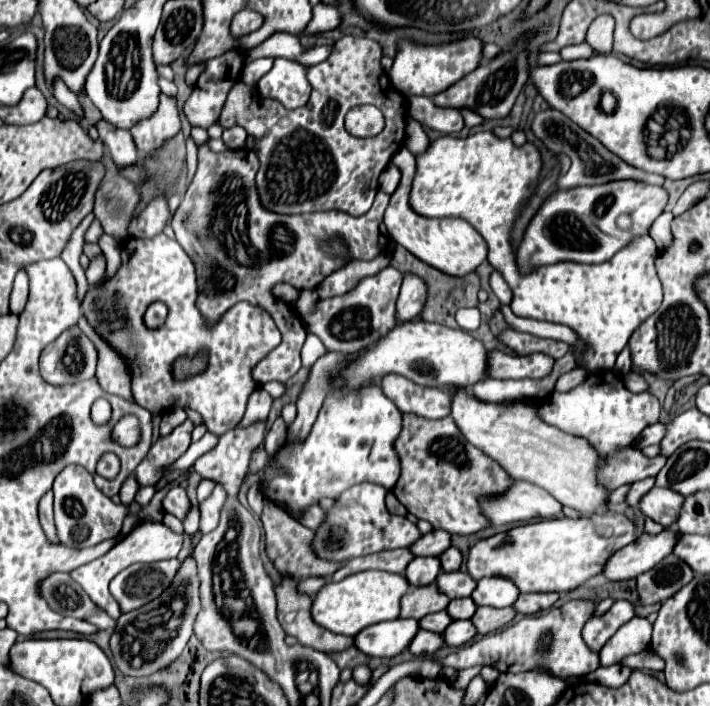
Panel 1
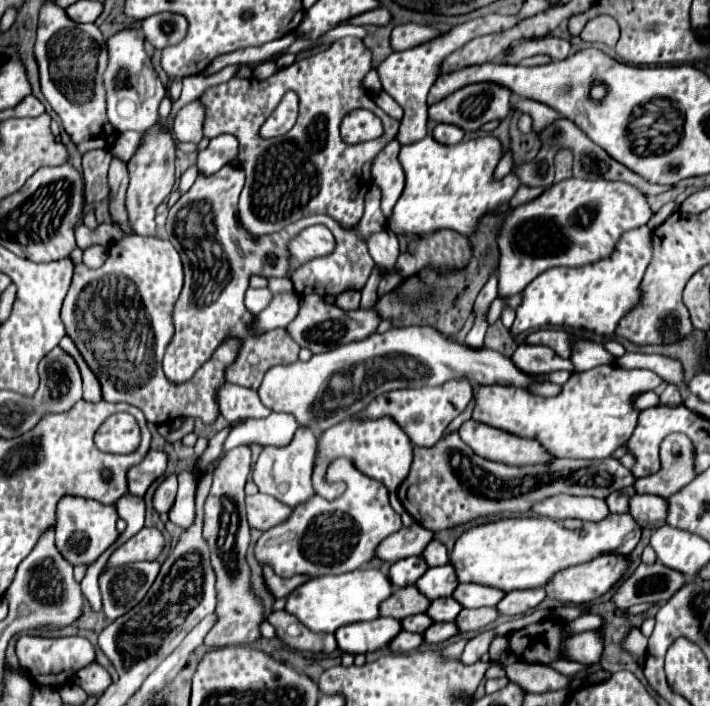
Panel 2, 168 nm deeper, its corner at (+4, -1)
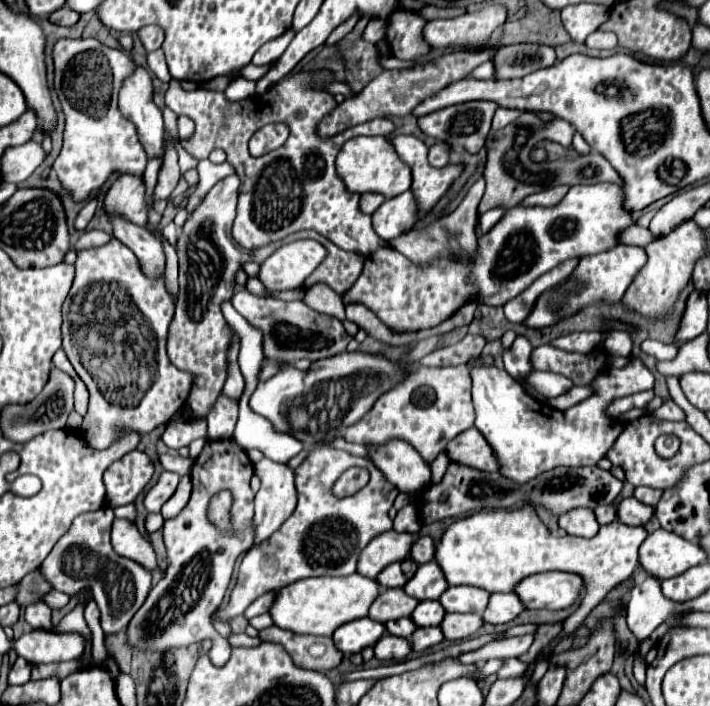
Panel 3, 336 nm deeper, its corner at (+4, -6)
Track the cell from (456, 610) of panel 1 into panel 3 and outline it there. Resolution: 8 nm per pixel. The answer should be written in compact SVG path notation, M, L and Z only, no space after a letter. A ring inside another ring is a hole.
M424 600L414 608L414 614L410 614L410 620L416 626L440 626L444 618L444 608L436 600Z

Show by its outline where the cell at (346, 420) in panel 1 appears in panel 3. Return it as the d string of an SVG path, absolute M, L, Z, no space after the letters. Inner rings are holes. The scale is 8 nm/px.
M392 440L386 446L368 446L372 462L400 492L420 492L430 484L430 464L404 440Z

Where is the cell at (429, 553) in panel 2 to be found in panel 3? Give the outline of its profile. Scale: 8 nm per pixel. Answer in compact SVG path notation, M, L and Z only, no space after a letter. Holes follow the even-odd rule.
M418 536L410 548L410 558L418 564L434 560L434 540L430 536Z

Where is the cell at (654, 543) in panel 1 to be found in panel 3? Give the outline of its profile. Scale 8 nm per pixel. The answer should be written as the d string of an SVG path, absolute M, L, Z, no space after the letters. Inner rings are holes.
M542 572L524 578L514 586L520 602L532 608L546 608L546 610L560 610L568 608L576 602L576 596L582 590L582 578L568 572Z

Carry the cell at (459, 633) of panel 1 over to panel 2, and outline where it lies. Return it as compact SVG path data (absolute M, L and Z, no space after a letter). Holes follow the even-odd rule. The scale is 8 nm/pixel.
M434 623L430 629L426 629L424 633L424 641L430 645L438 645L442 641L452 639L454 635L458 635L458 625L456 623Z

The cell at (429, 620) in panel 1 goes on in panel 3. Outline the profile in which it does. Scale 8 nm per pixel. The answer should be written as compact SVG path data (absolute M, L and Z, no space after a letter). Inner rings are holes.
M400 618L400 620L394 620L394 622L386 622L386 632L392 634L392 636L402 636L402 638L410 638L412 632L416 630L414 622L410 622L410 618Z

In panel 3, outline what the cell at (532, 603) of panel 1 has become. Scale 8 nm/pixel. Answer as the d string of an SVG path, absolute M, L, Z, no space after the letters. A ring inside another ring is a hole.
M490 594L490 602L482 612L484 622L488 624L508 624L524 610L516 594Z

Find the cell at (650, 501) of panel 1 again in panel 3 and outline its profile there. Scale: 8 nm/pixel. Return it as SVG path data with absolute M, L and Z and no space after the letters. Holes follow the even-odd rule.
M624 498L616 510L618 520L626 522L628 526L644 526L652 518L652 514L654 514L654 508L638 502L636 498Z

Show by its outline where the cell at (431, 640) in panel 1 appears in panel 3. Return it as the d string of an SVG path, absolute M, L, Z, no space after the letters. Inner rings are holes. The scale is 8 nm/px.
M384 634L374 644L374 656L378 660L404 660L410 654L410 642L406 638Z

